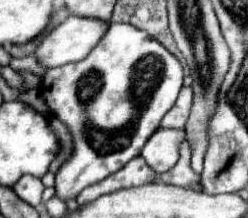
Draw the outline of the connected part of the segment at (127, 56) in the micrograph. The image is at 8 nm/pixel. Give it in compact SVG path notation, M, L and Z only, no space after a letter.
M111 24L109 32L85 60L51 68L41 82L41 96L53 114L57 114L57 118L69 126L69 132L75 140L73 156L59 168L55 176L55 196L63 202L75 200L83 188L105 180L123 168L127 160L139 156L149 136L159 128L165 112L175 104L181 86L183 68L179 60L161 42L131 24Z

